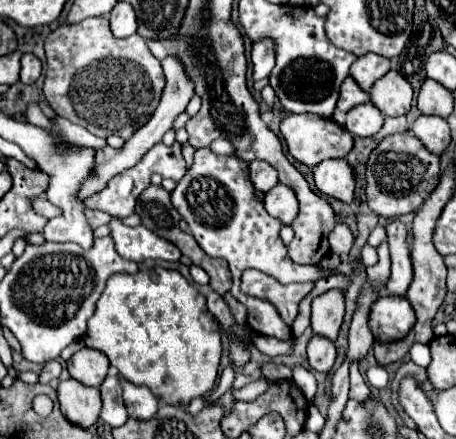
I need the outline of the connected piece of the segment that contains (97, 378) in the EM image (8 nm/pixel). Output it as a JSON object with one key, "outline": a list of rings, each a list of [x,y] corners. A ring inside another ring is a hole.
{"outline":[[[82,348],[68,360],[68,372],[74,380],[86,386],[100,386],[106,378],[110,362],[106,354],[94,348]]]}

